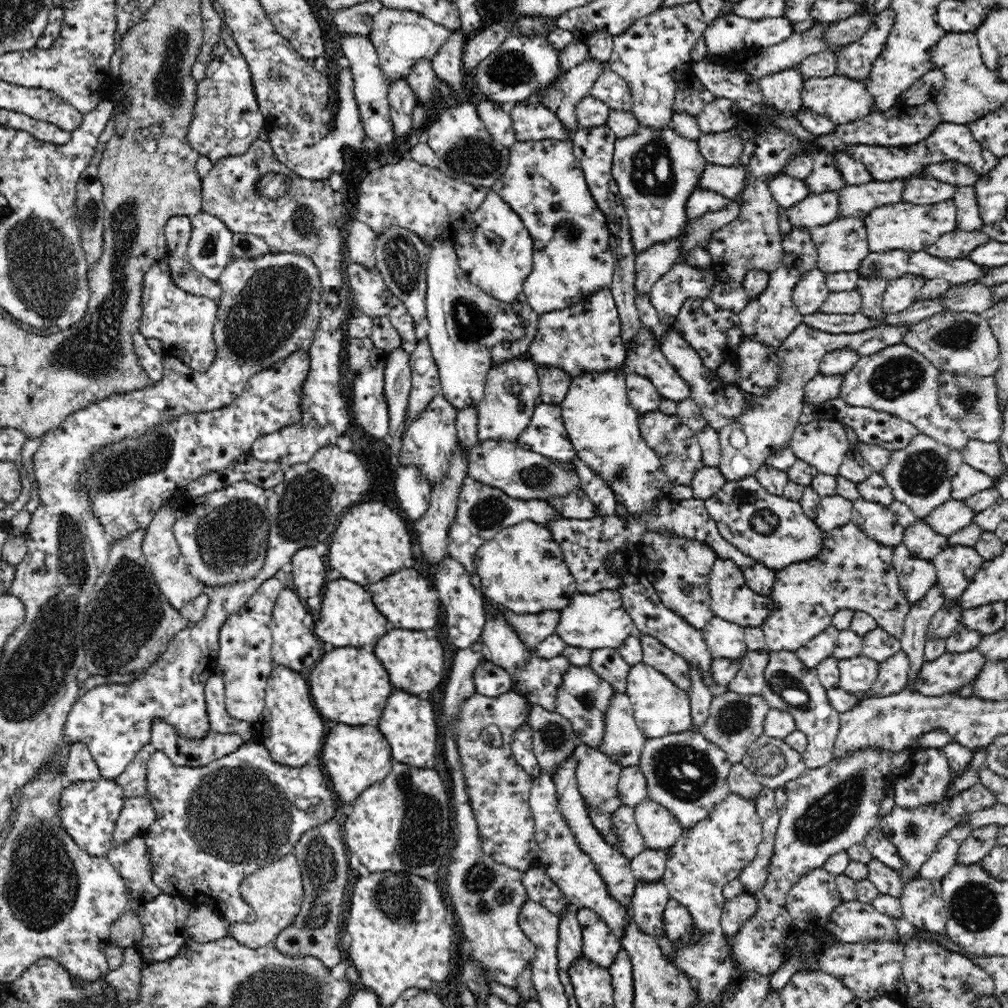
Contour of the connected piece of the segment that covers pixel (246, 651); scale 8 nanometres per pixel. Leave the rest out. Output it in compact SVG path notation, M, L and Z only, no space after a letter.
M275 577L266 580L244 604L242 610L231 614L219 630L217 674L225 684L227 713L238 721L256 724L266 704L266 684L273 669L270 624L278 595L285 587Z

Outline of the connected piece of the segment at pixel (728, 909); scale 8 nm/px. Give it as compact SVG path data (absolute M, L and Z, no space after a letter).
M742 893L728 899L723 906L721 928L726 936L734 936L754 916L758 901L753 894Z

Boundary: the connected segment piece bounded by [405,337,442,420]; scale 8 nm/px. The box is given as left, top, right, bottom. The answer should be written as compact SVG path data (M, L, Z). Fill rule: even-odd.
M427 337L418 340L416 349L409 356L411 385L406 417L414 420L430 404L430 401L441 394L439 368L434 360Z

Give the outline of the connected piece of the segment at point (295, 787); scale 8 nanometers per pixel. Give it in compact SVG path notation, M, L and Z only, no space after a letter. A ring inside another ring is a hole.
M256 740L244 743L238 750L227 754L218 760L214 760L206 766L190 768L189 766L176 766L164 751L155 750L147 762L147 794L146 797L151 801L156 818L154 822L142 834L142 840L146 843L149 856L153 867L151 868L151 877L154 884L160 888L161 892L175 897L182 897L192 908L198 908L200 905L206 905L214 911L221 919L226 922L227 929L230 930L230 924L252 924L256 920L257 915L253 908L241 897L239 888L241 882L254 871L272 864L275 860L282 858L284 855L293 852L296 843L305 832L320 824L326 824L326 821L334 821L334 794L332 794L332 783L329 779L324 780L324 770L322 765L304 765L300 768L292 768L286 764L278 764L271 759L268 749ZM296 800L310 800L310 806L306 806L308 810L300 810L300 806L296 804Z

